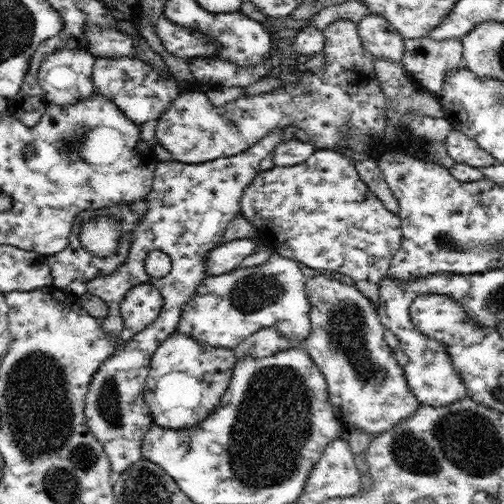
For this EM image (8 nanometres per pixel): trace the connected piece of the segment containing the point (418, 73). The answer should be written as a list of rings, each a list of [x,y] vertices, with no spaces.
[[[425,36],[422,38],[404,39],[403,41],[404,54],[401,58],[403,68],[406,70],[408,78],[417,83],[425,92],[429,91],[434,95],[440,94],[447,72],[467,67],[467,63],[462,56],[461,38],[452,37],[438,40]]]

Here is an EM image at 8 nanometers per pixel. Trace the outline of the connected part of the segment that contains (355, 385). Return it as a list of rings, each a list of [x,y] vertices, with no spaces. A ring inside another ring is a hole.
[[[321,273],[306,282],[305,286],[311,301],[309,315],[312,333],[304,346],[326,379],[330,401],[338,420],[342,421],[346,427],[354,425],[373,436],[413,415],[421,404],[410,392],[403,367],[398,365],[394,359],[394,351],[384,340],[384,331],[387,329],[378,316],[379,308],[374,306],[366,296],[363,296],[356,286],[348,286],[344,282],[339,282],[330,276],[323,276]]]

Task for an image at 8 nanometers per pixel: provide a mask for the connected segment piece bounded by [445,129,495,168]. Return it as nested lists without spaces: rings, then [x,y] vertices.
[[[452,129],[445,142],[448,154],[456,163],[466,163],[468,166],[483,168],[494,165],[495,158],[486,152],[472,138],[463,132]]]

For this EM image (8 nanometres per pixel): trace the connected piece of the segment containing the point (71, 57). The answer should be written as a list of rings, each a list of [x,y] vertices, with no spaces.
[[[62,47],[45,54],[38,70],[39,85],[42,87],[46,100],[58,106],[66,106],[88,98],[95,90],[93,86],[93,67],[95,56],[86,49],[70,49]]]

